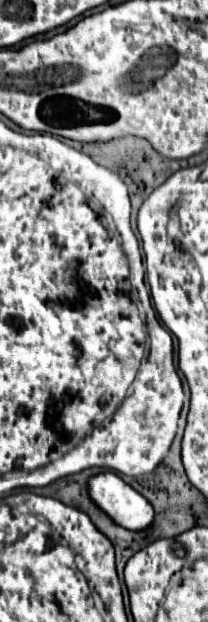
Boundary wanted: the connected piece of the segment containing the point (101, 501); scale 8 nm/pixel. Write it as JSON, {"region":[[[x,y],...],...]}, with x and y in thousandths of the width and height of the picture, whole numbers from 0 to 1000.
{"region":[[[476,760],[428,767],[418,789],[438,805],[486,822],[620,854],[688,854],[736,841],[745,822],[726,809],[553,760]]]}

